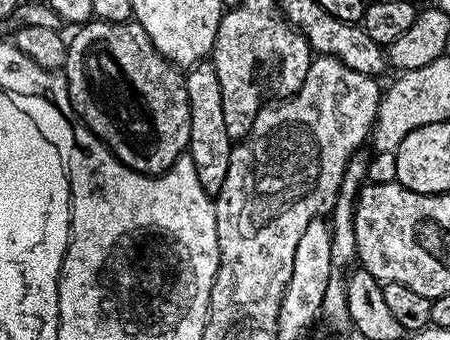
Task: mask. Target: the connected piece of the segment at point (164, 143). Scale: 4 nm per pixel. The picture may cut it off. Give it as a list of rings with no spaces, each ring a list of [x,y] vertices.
[[[131,18],[124,22],[104,22],[103,20],[91,19],[89,22],[81,25],[78,32],[73,37],[69,37],[66,46],[66,66],[64,69],[64,83],[68,86],[68,94],[72,106],[76,110],[79,121],[85,124],[88,130],[92,130],[94,139],[102,141],[112,156],[117,158],[118,162],[132,172],[141,172],[143,177],[157,178],[161,172],[169,172],[174,164],[189,149],[190,146],[190,107],[188,106],[188,90],[186,89],[185,75],[170,61],[166,60],[152,46],[148,34],[144,34],[144,26],[140,26],[137,20]]]

